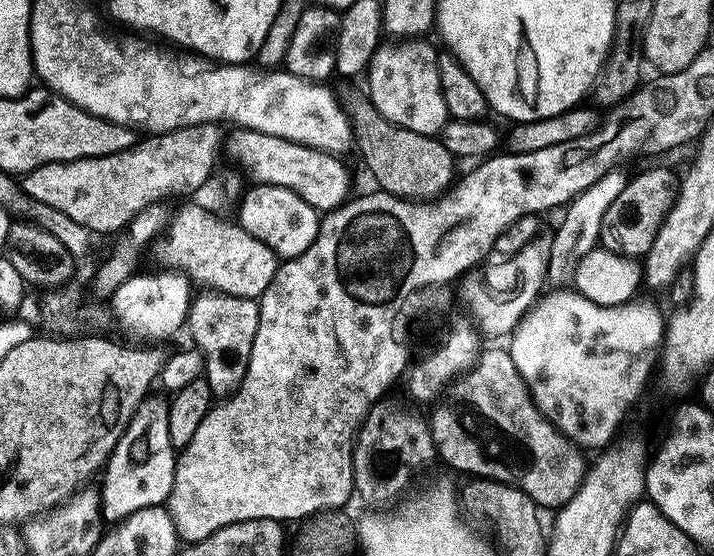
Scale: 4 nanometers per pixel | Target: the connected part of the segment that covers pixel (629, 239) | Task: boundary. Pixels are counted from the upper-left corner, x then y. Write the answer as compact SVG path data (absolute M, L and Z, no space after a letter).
M648 168L629 179L617 196L611 197L609 209L602 218L599 247L614 254L633 258L647 256L658 230L664 224L672 203L676 201L678 176L668 168Z

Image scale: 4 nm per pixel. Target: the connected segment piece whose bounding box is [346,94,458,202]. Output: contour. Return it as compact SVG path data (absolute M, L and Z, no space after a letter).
M367 95L352 96L346 100L346 104L358 129L360 156L364 159L369 174L376 179L377 189L389 192L392 196L403 196L405 200L427 202L445 195L453 187L458 176L458 160L443 139L414 134L414 130L391 124L382 118L382 114L378 114Z

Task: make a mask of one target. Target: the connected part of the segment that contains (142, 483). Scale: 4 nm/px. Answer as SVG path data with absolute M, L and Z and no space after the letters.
M152 399L140 404L104 467L100 497L101 517L105 523L117 524L140 509L159 507L168 500L173 489L178 454L170 442L167 403Z

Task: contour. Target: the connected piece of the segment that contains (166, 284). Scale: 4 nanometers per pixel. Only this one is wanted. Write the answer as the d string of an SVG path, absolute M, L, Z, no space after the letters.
M141 271L122 282L122 286L118 286L110 296L112 308L117 316L125 320L130 327L137 328L148 336L172 336L179 328L181 331L188 319L188 306L194 295L193 285L184 272L164 271L168 272Z

